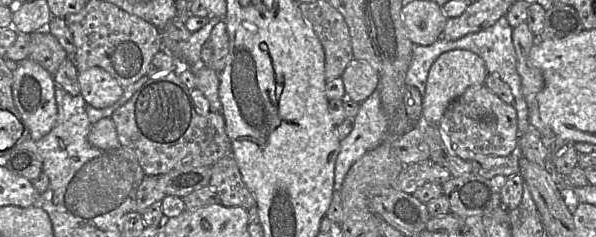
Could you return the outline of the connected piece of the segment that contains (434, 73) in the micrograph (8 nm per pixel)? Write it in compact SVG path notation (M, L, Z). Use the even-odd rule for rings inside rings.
M454 49L442 53L429 70L423 96L423 121L428 125L438 125L449 105L469 87L484 85L487 74L484 60L471 51Z

